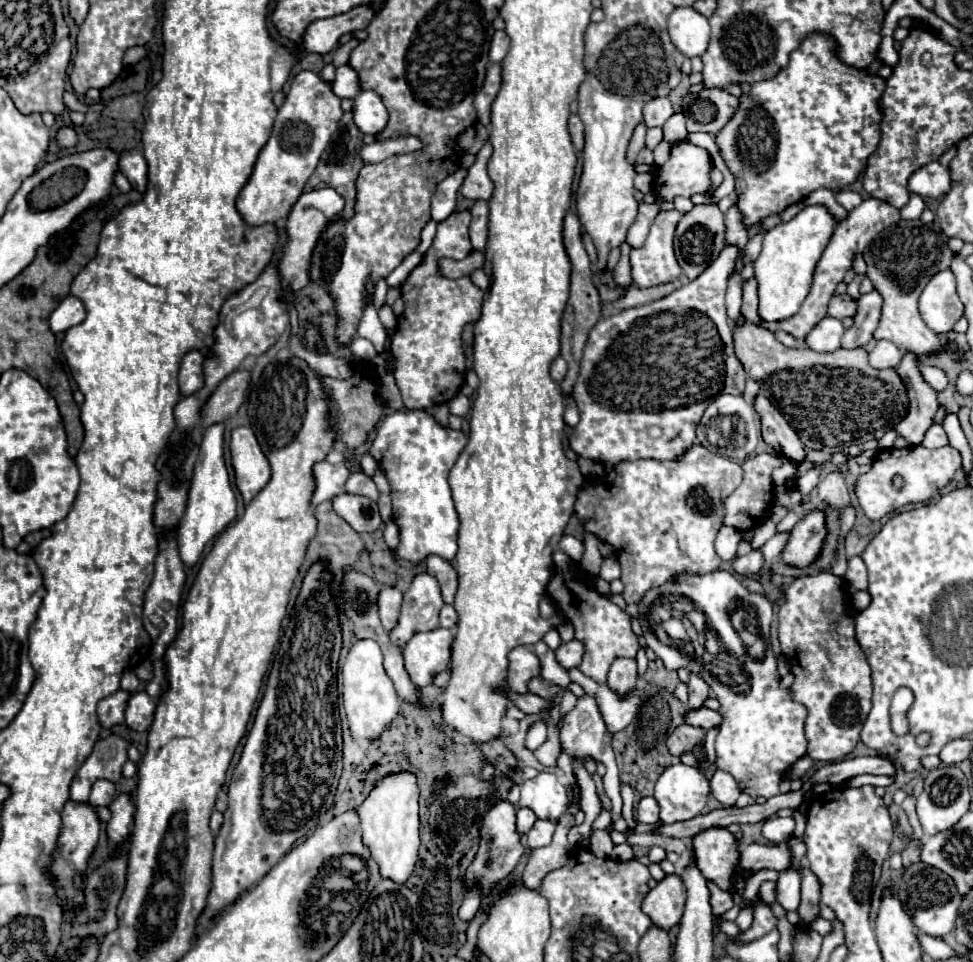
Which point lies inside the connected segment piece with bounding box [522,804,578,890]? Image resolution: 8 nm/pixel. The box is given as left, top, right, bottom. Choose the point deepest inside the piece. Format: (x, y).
(542, 860)

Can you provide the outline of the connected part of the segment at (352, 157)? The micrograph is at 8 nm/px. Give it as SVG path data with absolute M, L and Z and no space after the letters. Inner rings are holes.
M344 112L344 116L340 118L340 126L338 126L338 132L332 136L328 148L324 150L322 158L320 158L320 164L314 172L314 176L310 178L308 182L308 188L306 190L312 190L318 182L326 182L328 186L336 188L344 198L346 198L346 208L342 212L342 218L348 220L354 216L354 204L356 204L356 178L358 178L358 172L360 168L364 166L364 162L360 162L360 146L364 146L362 142L364 134L360 134L360 130L356 130L356 124L352 122L352 112Z

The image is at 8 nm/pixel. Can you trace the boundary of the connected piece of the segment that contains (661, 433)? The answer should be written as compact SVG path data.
M726 246L696 280L674 290L670 296L602 318L592 328L580 362L578 388L574 384L572 392L574 400L578 398L580 422L572 430L568 444L578 456L604 462L606 466L640 458L674 460L692 446L696 424L714 396L720 392L744 394L746 370L734 354L732 328L724 306L726 282L736 256L738 248Z

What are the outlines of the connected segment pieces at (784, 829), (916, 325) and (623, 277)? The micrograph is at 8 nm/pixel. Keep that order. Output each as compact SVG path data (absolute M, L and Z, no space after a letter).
M774 816L774 818L768 818L764 822L762 834L770 842L778 842L780 844L780 842L784 842L784 840L788 840L792 836L794 828L796 828L794 818L778 818L778 816Z
M898 220L872 240L864 252L864 262L868 264L866 276L884 298L882 318L874 332L876 340L886 338L898 344L898 348L918 354L918 358L940 348L938 336L924 324L918 312L918 296L936 272L950 266L950 260L952 250L948 248L948 236L936 222L924 224L922 220Z
M624 242L622 246L620 246L620 250L622 250L622 258L620 258L620 262L616 264L616 270L614 270L614 280L616 280L616 284L622 284L622 286L626 286L626 284L630 284L632 280L630 280L630 262L628 262L628 254L630 254L630 246Z

